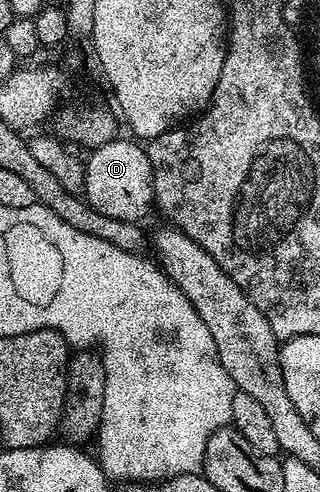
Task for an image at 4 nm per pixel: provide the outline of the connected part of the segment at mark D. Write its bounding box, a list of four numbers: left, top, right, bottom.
[83,138,154,221]

